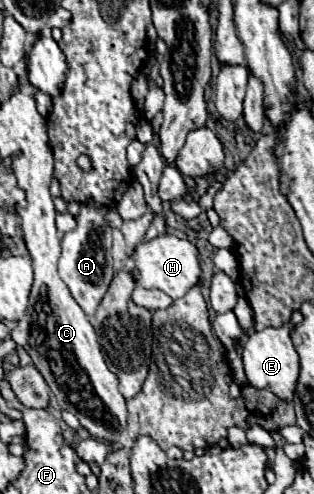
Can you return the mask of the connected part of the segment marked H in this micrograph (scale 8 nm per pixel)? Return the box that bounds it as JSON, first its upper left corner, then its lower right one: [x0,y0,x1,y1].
[134,235,200,299]

